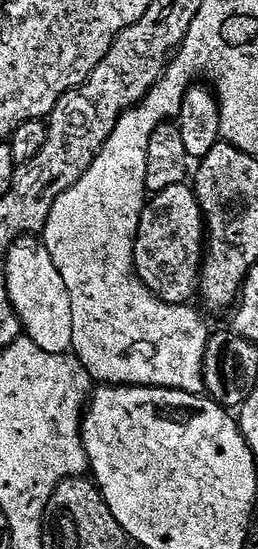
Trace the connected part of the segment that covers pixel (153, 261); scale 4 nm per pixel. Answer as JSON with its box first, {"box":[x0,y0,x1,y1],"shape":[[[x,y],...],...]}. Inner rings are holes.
{"box":[130,181,204,305],"shape":[[[179,181],[174,183],[174,187],[162,187],[162,191],[151,194],[145,200],[138,219],[138,231],[132,244],[130,258],[132,269],[136,272],[133,273],[135,280],[142,282],[154,296],[166,303],[182,305],[191,302],[198,293],[198,278],[204,250],[204,219],[191,184]]]}

